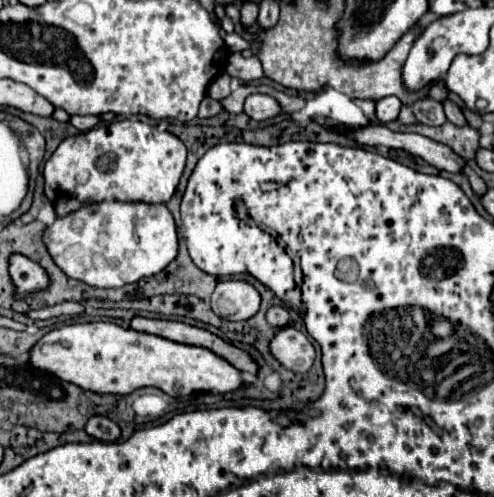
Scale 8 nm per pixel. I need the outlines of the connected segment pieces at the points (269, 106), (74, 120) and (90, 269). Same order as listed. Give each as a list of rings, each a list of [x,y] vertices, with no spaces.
[[[250,94],[244,102],[244,112],[252,118],[252,120],[266,120],[272,118],[280,112],[278,102],[272,96],[266,94]]]
[[[70,116],[70,124],[80,132],[88,132],[98,124],[98,116]]]
[[[120,200],[90,202],[66,216],[56,216],[54,224],[46,226],[44,230],[44,244],[56,266],[64,270],[68,278],[82,280],[84,284],[96,288],[120,288],[126,284],[134,284],[140,278],[154,276],[160,270],[164,270],[178,254],[176,224],[166,204],[120,202]]]

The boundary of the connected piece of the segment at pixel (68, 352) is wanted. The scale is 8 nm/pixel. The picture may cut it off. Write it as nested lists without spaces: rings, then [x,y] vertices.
[[[112,322],[70,324],[48,332],[32,348],[32,366],[52,372],[84,390],[98,394],[130,394],[144,386],[154,386],[168,396],[192,392],[226,394],[244,388],[240,370],[202,346],[178,344],[154,334],[122,328]]]

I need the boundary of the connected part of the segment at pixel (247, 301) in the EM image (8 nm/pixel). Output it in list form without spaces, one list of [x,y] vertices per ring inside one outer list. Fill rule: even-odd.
[[[224,280],[212,294],[212,310],[224,320],[248,320],[258,308],[260,294],[244,280]]]

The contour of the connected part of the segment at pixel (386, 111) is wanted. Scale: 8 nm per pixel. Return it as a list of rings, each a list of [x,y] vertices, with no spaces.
[[[388,96],[388,98],[382,98],[378,104],[376,104],[376,116],[380,122],[390,122],[390,120],[396,120],[398,118],[398,112],[402,108],[402,102],[396,98],[396,96]]]

